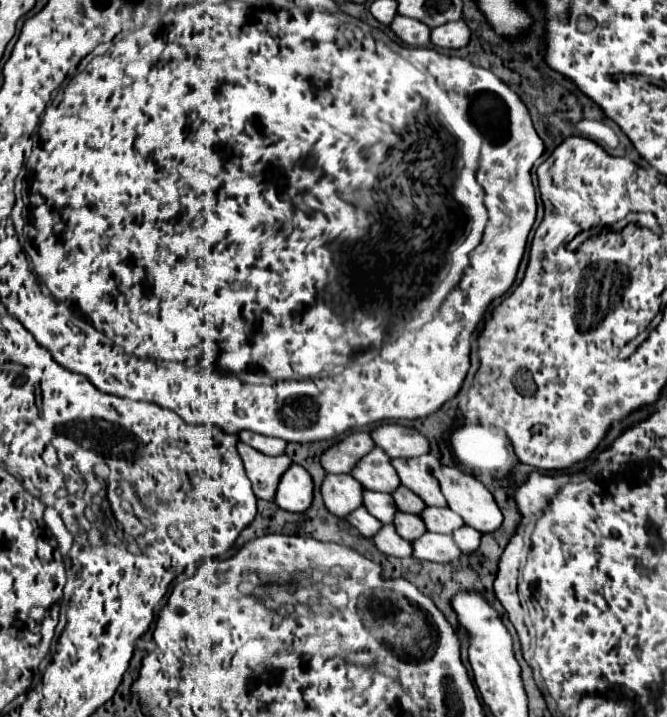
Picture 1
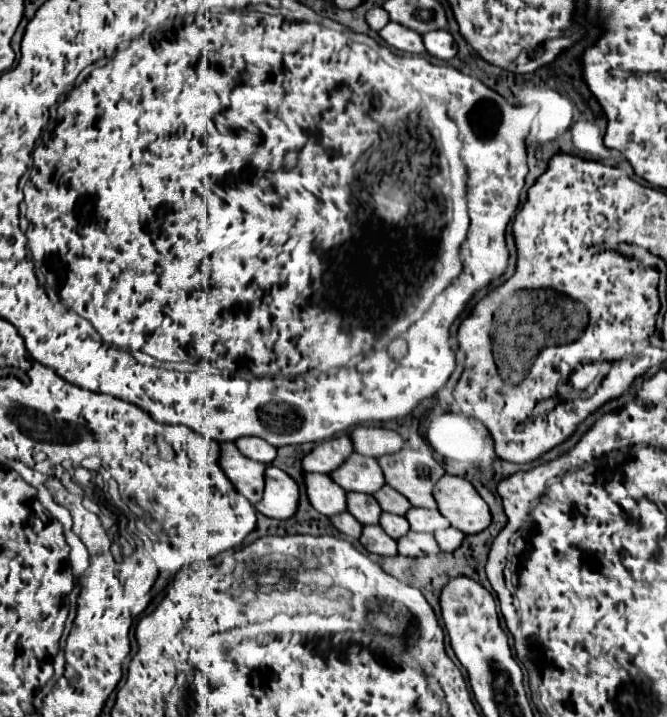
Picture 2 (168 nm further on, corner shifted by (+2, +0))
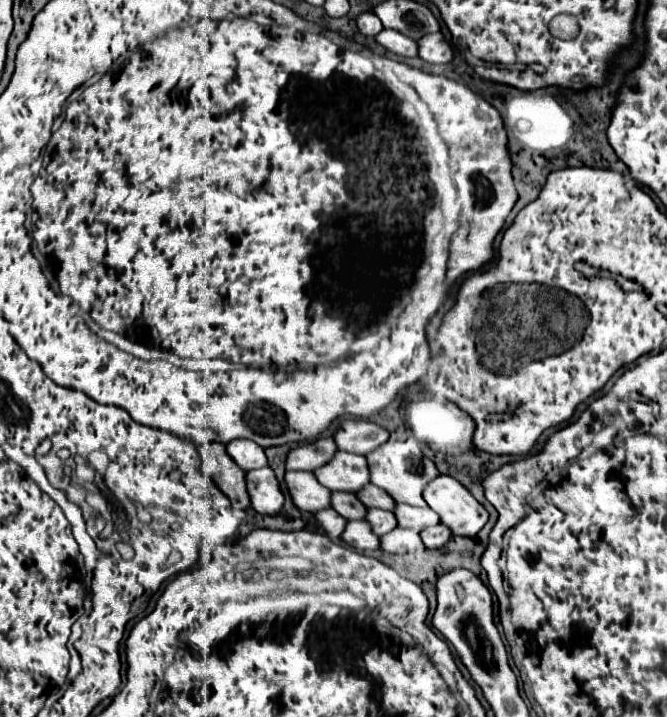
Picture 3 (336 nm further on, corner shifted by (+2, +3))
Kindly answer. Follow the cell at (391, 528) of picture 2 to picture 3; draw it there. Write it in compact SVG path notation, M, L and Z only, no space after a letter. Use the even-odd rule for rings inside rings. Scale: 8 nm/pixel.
M367 509L365 521L371 525L375 535L385 535L397 527L395 515L391 511L383 511L383 509Z

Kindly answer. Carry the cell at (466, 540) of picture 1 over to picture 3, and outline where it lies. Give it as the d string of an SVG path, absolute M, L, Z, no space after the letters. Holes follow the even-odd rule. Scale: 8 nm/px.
M441 523L433 525L433 527L427 527L419 535L421 535L421 541L423 541L423 545L427 549L439 549L451 539L451 531L445 525L441 525Z

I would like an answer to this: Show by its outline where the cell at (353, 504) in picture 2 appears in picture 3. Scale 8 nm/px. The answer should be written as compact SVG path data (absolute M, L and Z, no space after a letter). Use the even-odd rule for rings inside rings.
M331 493L331 507L349 519L363 519L365 517L365 505L355 497L355 493Z

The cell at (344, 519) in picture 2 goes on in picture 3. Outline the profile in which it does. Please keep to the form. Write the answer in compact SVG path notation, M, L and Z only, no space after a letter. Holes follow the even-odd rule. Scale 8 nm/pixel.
M323 509L323 511L317 511L315 513L315 519L319 521L319 525L323 527L323 531L325 531L325 535L329 537L329 539L333 539L333 541L337 541L339 539L339 535L341 535L341 531L345 529L345 523L347 523L347 519L343 519L335 509Z

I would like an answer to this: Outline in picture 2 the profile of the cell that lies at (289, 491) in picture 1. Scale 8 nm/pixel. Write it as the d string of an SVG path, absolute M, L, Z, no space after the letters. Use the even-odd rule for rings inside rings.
M281 468L265 470L265 494L255 508L269 518L291 518L299 506L299 484Z

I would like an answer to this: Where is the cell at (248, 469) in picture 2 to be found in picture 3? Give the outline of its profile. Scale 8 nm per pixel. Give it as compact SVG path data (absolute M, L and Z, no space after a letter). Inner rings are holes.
M207 443L197 447L199 469L209 477L223 495L231 501L233 511L245 511L249 507L249 495L245 491L245 471L237 467L221 443Z

